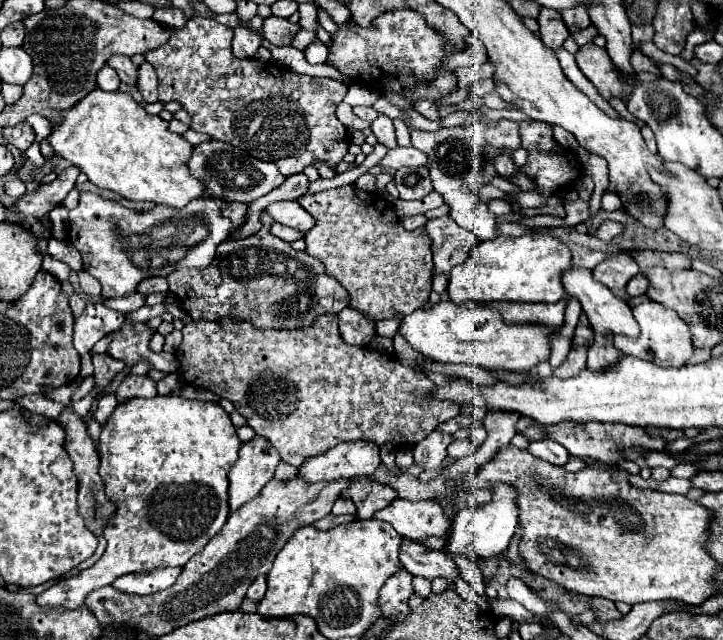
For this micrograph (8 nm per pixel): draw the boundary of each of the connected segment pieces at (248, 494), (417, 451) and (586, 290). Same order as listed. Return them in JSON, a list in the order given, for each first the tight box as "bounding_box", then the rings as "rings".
[{"bounding_box":[230,435,280,511],"rings":[[[256,435],[240,449],[240,459],[230,469],[230,511],[260,495],[262,487],[274,477],[280,453],[264,437]]]},{"bounding_box":[414,431,454,469],"rings":[[[432,431],[424,441],[414,447],[414,463],[422,465],[424,469],[440,467],[442,459],[446,457],[446,447],[454,441],[452,435],[442,431]]]},{"bounding_box":[562,267,640,337],"rings":[[[572,267],[570,271],[564,273],[562,283],[564,283],[564,289],[568,291],[568,295],[578,297],[578,301],[582,303],[582,309],[588,315],[590,325],[596,333],[600,333],[600,335],[626,335],[626,337],[638,337],[640,335],[640,327],[638,327],[636,319],[632,317],[632,309],[628,307],[628,303],[618,299],[612,291],[608,291],[598,281],[594,281],[592,271]]]}]

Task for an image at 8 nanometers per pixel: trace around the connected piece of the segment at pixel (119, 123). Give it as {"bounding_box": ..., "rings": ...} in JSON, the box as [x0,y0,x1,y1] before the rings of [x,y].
{"bounding_box":[48,89,208,209],"rings":[[[94,89],[92,93],[88,93],[88,97],[84,97],[84,101],[64,113],[64,121],[52,129],[48,141],[56,155],[80,167],[80,171],[86,173],[94,185],[98,185],[100,189],[110,189],[122,199],[152,201],[154,205],[182,209],[192,199],[208,197],[204,183],[188,171],[188,159],[194,147],[182,135],[170,133],[166,121],[162,121],[158,115],[148,115],[144,107],[136,103],[128,93],[108,93],[102,89]]]}

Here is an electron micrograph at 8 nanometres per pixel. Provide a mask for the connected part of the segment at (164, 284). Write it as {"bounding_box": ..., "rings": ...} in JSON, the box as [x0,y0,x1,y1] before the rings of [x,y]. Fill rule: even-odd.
{"bounding_box":[136,277,168,295],"rings":[[[148,277],[144,281],[140,281],[140,285],[136,287],[138,293],[144,293],[144,295],[150,295],[150,293],[156,293],[156,291],[168,291],[168,281],[164,277]]]}

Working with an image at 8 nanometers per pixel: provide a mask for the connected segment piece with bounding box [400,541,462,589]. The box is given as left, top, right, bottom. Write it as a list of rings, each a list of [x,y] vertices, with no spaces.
[[[404,541],[404,553],[400,559],[408,573],[420,575],[428,581],[444,577],[448,579],[450,589],[454,589],[456,579],[462,575],[458,565],[450,557],[444,557],[442,551],[428,551],[424,545],[416,545],[412,541]]]

